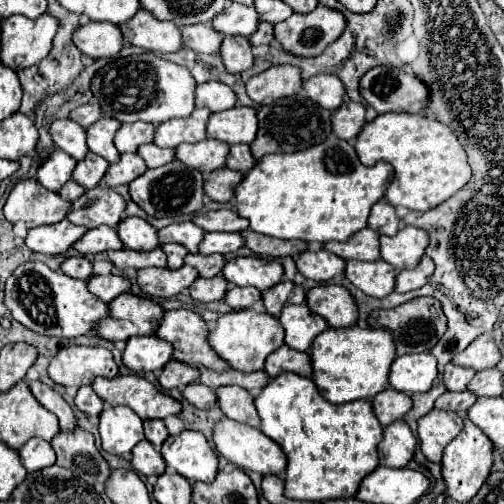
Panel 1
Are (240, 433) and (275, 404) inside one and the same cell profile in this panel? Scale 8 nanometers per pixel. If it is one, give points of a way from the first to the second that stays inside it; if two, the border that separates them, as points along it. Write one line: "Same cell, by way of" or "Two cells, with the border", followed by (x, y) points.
Two cells, with the border (260, 428), (263, 434), (279, 444), (287, 455), (288, 464), (283, 475)

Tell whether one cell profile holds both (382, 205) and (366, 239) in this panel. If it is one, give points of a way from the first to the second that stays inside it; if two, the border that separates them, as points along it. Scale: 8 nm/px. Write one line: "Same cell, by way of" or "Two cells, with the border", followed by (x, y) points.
Two cells, with the border (368, 227), (371, 227), (373, 230), (375, 230), (375, 232), (378, 232), (380, 235)

